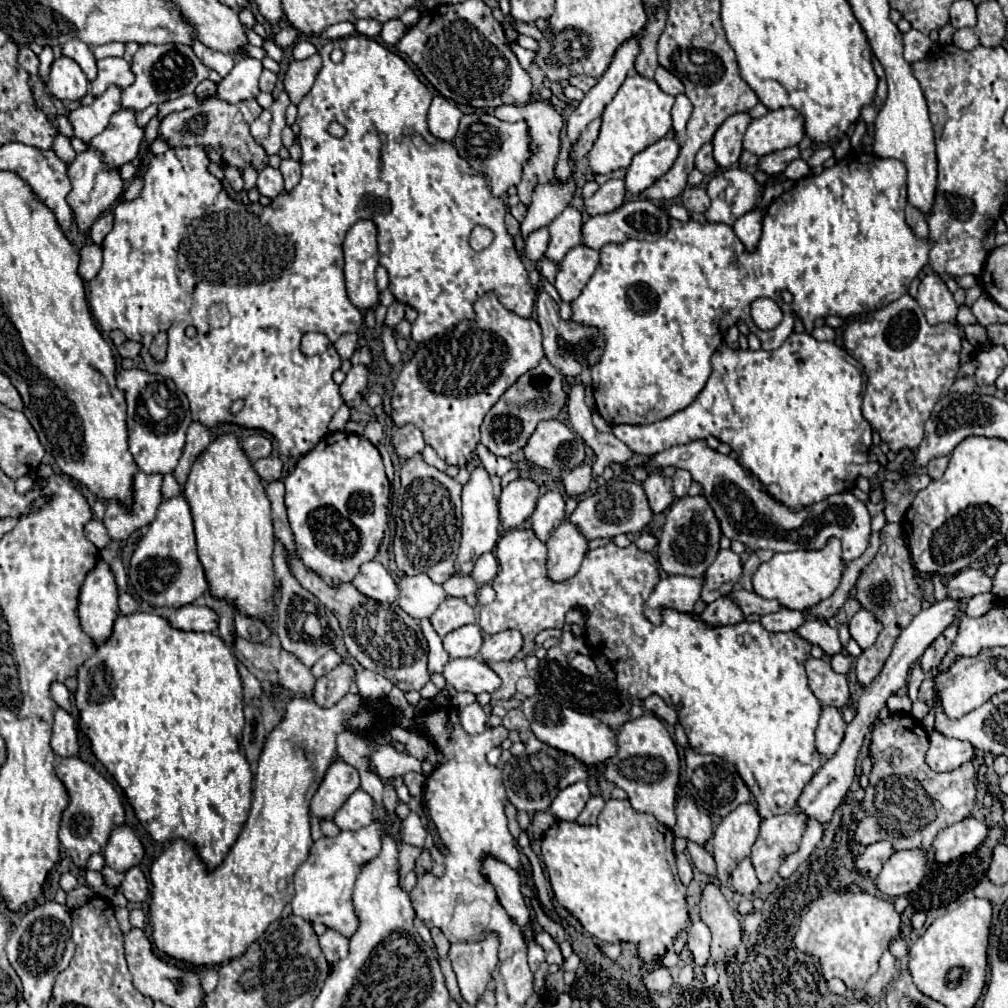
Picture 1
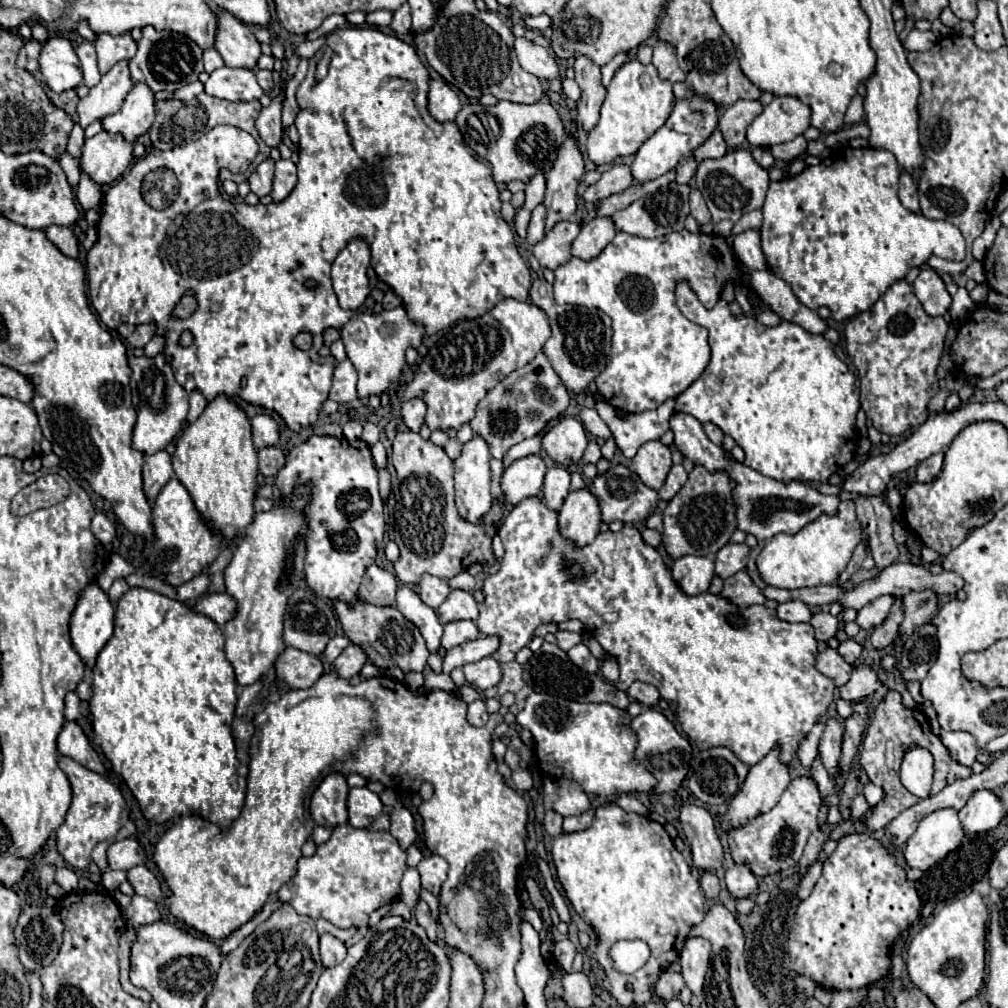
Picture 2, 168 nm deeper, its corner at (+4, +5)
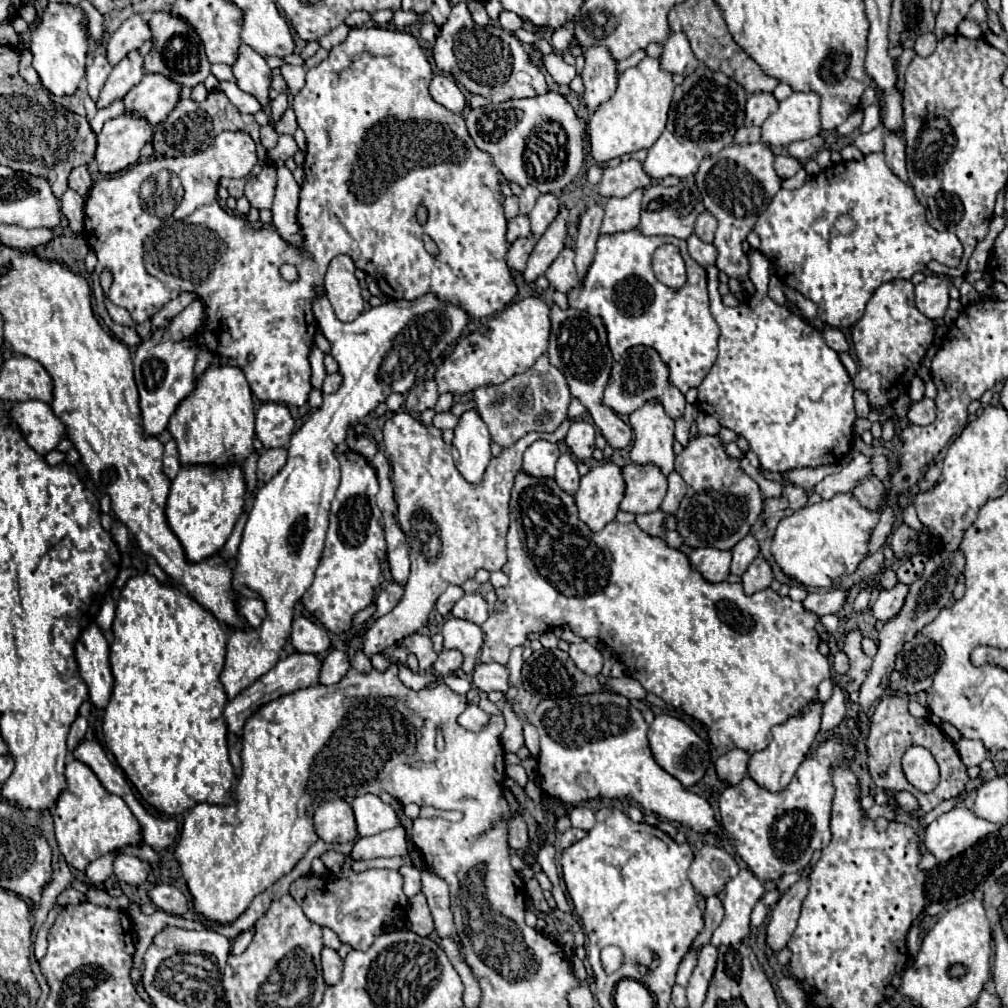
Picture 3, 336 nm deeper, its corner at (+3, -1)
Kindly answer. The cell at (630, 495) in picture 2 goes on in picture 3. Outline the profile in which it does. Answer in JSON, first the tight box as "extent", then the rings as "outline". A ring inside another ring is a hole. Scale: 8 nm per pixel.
{"extent":[619,463,667,515],"outline":[[[629,463],[623,467],[621,475],[625,479],[625,491],[619,503],[619,511],[643,515],[661,507],[667,491],[667,479],[655,465]]]}

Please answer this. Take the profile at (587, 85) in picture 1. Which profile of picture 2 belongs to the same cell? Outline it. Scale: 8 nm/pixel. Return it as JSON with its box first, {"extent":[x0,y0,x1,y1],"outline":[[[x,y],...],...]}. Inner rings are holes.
{"extent":[574,55,606,131],"outline":[[[578,55],[574,61],[574,71],[576,71],[576,83],[580,85],[580,99],[578,99],[578,117],[576,121],[584,127],[584,131],[590,131],[598,117],[600,117],[600,107],[606,97],[606,87],[602,85],[602,75],[600,67],[592,63],[586,55]]]}

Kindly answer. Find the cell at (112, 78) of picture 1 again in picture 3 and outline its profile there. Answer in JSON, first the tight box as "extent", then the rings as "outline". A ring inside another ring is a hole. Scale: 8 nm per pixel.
{"extent":[105,15,151,65],"outline":[[[131,15],[113,35],[105,41],[105,55],[111,65],[117,65],[127,53],[139,49],[147,39],[151,39],[149,25],[139,15]]]}

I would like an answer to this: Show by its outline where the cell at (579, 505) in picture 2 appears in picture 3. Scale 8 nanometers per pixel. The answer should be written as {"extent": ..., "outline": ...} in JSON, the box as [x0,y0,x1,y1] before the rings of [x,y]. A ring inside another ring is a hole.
{"extent":[575,461,623,531],"outline":[[[603,461],[599,467],[593,467],[585,477],[581,477],[579,491],[575,493],[579,519],[591,531],[601,531],[615,519],[623,487],[621,467],[611,461]]]}

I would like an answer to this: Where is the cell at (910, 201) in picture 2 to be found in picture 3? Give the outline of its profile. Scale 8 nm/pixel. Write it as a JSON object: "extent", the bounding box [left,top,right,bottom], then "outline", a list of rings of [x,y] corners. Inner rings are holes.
{"extent":[885,133,909,183],"outline":[[[885,133],[885,161],[887,165],[893,169],[893,173],[909,183],[909,177],[907,177],[907,169],[905,169],[905,141],[901,141],[901,135],[897,133]]]}

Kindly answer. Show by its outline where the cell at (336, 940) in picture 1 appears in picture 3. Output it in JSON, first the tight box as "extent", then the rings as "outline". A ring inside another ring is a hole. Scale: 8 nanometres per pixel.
{"extent":[321,947,343,985],"outline":[[[325,947],[325,949],[323,949],[321,963],[323,963],[323,977],[325,977],[325,983],[327,983],[327,985],[335,985],[335,983],[341,979],[343,959],[337,955],[335,949]]]}

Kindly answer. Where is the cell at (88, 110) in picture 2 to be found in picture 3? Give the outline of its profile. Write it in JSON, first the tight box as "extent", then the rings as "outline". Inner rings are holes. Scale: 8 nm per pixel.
{"extent":[97,51,145,109],"outline":[[[137,51],[129,53],[119,65],[113,67],[111,75],[107,77],[107,83],[97,101],[97,109],[105,109],[115,99],[123,99],[129,93],[129,89],[143,79],[143,75],[145,75],[143,57]]]}

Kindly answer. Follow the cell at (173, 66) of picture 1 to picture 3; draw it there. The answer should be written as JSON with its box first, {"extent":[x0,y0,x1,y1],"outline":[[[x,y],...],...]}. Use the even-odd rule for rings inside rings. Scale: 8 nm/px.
{"extent":[145,11,211,87],"outline":[[[157,11],[151,15],[149,27],[153,33],[153,39],[151,39],[153,49],[145,57],[147,73],[159,73],[159,75],[163,75],[179,85],[185,85],[185,87],[195,87],[207,79],[211,63],[207,61],[207,55],[203,51],[203,45],[201,45],[197,33],[193,33],[193,29],[185,21],[173,17],[165,11]]]}

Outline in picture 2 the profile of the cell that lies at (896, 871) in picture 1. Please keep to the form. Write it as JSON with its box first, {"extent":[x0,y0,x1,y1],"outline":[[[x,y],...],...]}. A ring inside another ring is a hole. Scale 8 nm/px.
{"extent":[904,807,966,871],"outline":[[[952,807],[938,809],[930,815],[926,815],[916,833],[908,839],[904,857],[910,867],[918,867],[926,871],[936,861],[944,859],[950,851],[954,851],[962,839],[966,837],[966,831],[960,823],[958,811]]]}

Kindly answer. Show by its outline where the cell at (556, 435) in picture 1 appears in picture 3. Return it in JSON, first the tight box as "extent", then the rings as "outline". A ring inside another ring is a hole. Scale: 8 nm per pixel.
{"extent":[565,421,595,461],"outline":[[[573,421],[573,425],[567,431],[567,437],[565,437],[565,447],[575,459],[589,461],[593,455],[593,449],[595,449],[593,425],[585,423],[585,421]]]}

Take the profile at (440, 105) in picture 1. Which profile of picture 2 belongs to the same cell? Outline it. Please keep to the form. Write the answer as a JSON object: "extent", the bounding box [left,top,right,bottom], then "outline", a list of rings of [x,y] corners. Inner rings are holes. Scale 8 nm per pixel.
{"extent":[428,79,462,123],"outline":[[[442,79],[430,81],[430,93],[428,93],[428,109],[432,117],[440,123],[454,121],[462,103],[458,93]]]}

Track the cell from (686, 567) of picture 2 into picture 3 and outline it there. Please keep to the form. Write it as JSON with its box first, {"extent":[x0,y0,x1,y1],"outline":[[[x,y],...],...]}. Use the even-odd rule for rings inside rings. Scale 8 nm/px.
{"extent":[689,549,731,583],"outline":[[[695,549],[689,553],[691,567],[709,583],[721,583],[729,575],[731,553],[717,553],[717,549]]]}

